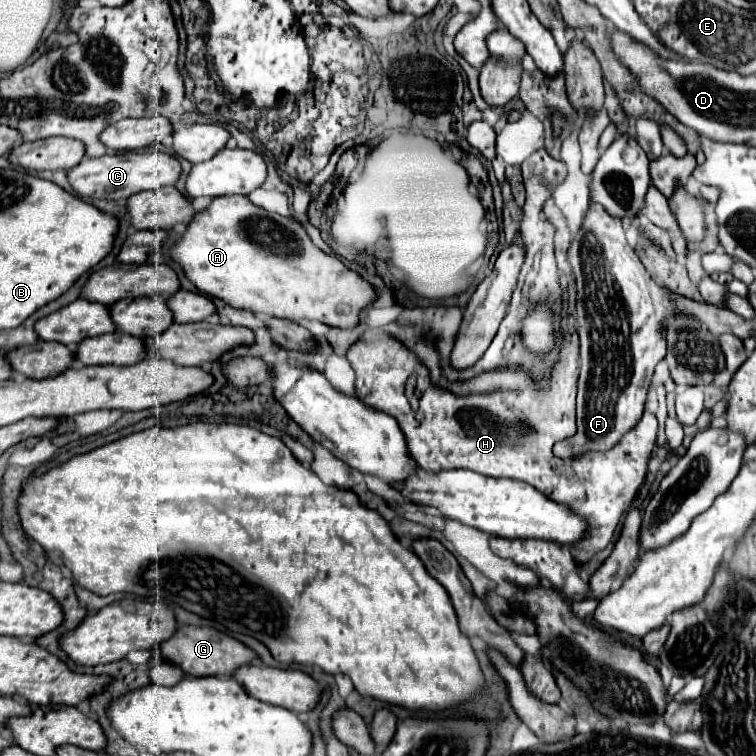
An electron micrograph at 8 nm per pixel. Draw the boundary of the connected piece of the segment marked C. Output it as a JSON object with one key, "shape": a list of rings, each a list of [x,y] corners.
{"shape":[[[128,151],[118,155],[104,155],[98,159],[86,157],[80,161],[80,165],[68,171],[68,181],[80,197],[126,201],[130,195],[136,195],[140,191],[174,185],[180,173],[182,173],[182,165],[174,155],[168,155],[162,151],[148,151],[148,153]]]}

